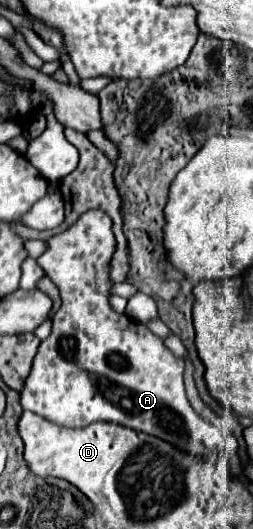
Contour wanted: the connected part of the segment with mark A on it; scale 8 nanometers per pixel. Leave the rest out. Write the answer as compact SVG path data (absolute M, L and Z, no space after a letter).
M89 210L79 216L79 220L65 232L49 238L47 250L37 258L37 264L43 268L45 276L49 276L59 288L61 306L53 314L53 332L41 342L31 374L25 380L25 388L21 390L21 406L23 410L45 416L59 426L83 428L93 422L113 422L169 440L183 452L207 456L219 450L221 432L191 408L183 384L185 362L179 360L149 328L129 320L125 314L117 314L109 306L109 296L113 294L109 262L117 244L111 228L113 220L105 212Z

